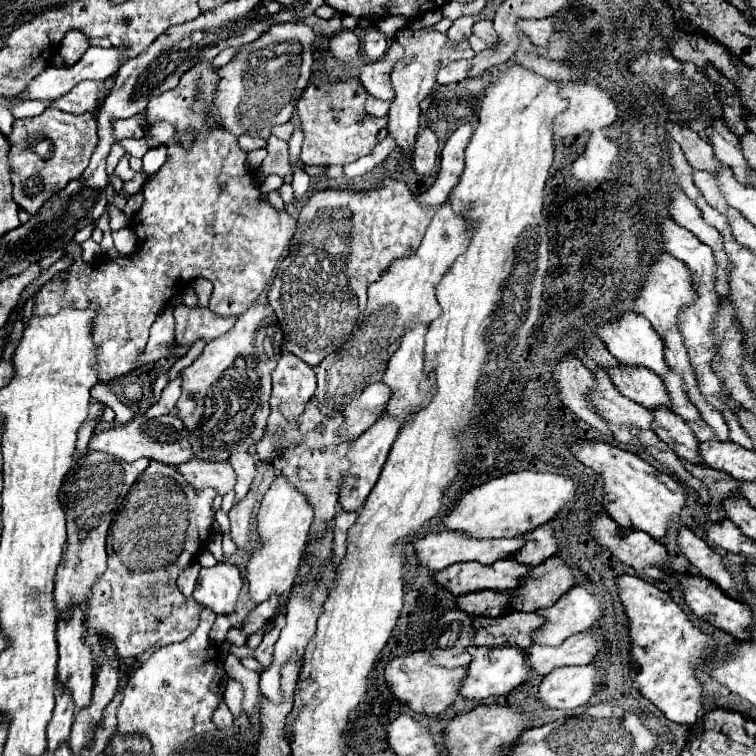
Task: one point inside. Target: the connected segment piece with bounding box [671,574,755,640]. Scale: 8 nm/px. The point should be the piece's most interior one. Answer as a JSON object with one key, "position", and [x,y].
{"position":[709,602]}

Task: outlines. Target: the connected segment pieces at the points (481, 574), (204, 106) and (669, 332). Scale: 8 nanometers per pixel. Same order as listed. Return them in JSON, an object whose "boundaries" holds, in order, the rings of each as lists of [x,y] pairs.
{"boundaries":[[[[497,560],[489,566],[479,562],[461,562],[443,568],[435,574],[433,582],[453,596],[461,596],[475,590],[497,590],[507,592],[519,586],[519,578],[529,572],[527,566],[509,560]]],[[[207,62],[207,64],[197,64],[195,68],[191,68],[179,82],[177,88],[161,94],[161,96],[155,96],[149,106],[147,106],[147,120],[149,124],[155,124],[159,120],[167,120],[175,126],[175,130],[179,134],[185,134],[189,130],[201,130],[203,124],[205,124],[205,114],[209,114],[209,108],[211,108],[211,102],[213,102],[213,96],[215,96],[215,90],[217,90],[217,70]]],[[[661,252],[661,254],[657,254],[657,256],[653,258],[653,264],[649,266],[649,272],[647,272],[645,280],[643,280],[641,286],[637,288],[635,312],[643,314],[643,316],[651,322],[653,330],[661,336],[663,346],[665,346],[665,362],[667,362],[667,366],[669,366],[673,372],[677,372],[677,374],[685,380],[687,396],[689,396],[689,400],[693,402],[693,406],[701,412],[701,418],[705,420],[705,424],[709,424],[709,426],[713,428],[717,440],[727,440],[729,428],[725,426],[725,420],[723,420],[721,412],[719,412],[717,408],[713,408],[711,404],[707,404],[707,402],[703,400],[703,396],[699,394],[697,380],[695,380],[695,372],[693,372],[693,366],[689,364],[689,356],[687,356],[687,350],[685,350],[685,346],[683,346],[683,336],[681,336],[681,332],[677,330],[677,314],[683,310],[683,306],[687,306],[689,302],[693,302],[695,296],[697,296],[697,294],[695,294],[695,290],[693,290],[693,286],[691,286],[691,276],[689,276],[687,266],[685,266],[681,260],[673,258],[671,254]]]]}

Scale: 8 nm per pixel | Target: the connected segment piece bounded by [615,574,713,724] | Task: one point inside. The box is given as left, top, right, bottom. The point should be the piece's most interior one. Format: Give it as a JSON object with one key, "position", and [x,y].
{"position":[665,645]}

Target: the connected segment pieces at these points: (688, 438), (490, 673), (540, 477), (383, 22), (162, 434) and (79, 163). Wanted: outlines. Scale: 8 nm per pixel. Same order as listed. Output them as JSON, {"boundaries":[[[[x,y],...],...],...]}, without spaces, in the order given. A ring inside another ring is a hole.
{"boundaries":[[[[655,408],[653,412],[653,432],[661,442],[669,444],[677,456],[689,462],[699,462],[699,442],[683,418],[667,408]]],[[[501,646],[501,648],[473,648],[469,650],[471,662],[467,664],[467,676],[461,682],[459,692],[471,700],[487,700],[489,696],[505,696],[519,684],[527,680],[531,674],[531,666],[527,656],[517,646]]],[[[513,472],[501,478],[489,480],[481,486],[475,486],[459,496],[459,500],[449,508],[449,514],[443,518],[447,530],[461,532],[473,538],[515,538],[523,536],[529,530],[549,522],[559,510],[575,498],[577,484],[559,474],[551,472]]],[[[386,16],[378,20],[377,28],[392,40],[393,34],[397,30],[405,27],[409,22],[410,20],[403,16]]],[[[135,416],[127,424],[95,432],[87,448],[113,454],[127,462],[133,462],[139,458],[149,458],[149,460],[163,462],[169,466],[177,466],[177,464],[183,464],[193,458],[191,444],[189,444],[189,432],[185,430],[183,422],[177,420],[175,416],[159,416],[159,418],[151,418],[151,420],[143,420],[143,416]]],[[[47,108],[39,116],[15,120],[11,136],[7,136],[7,142],[13,198],[23,210],[35,214],[53,194],[63,190],[69,180],[81,178],[89,164],[89,156],[95,148],[91,144],[97,142],[97,124],[93,120],[93,114],[89,112],[77,116],[59,108]],[[49,140],[53,144],[53,152],[49,150]]]]}

